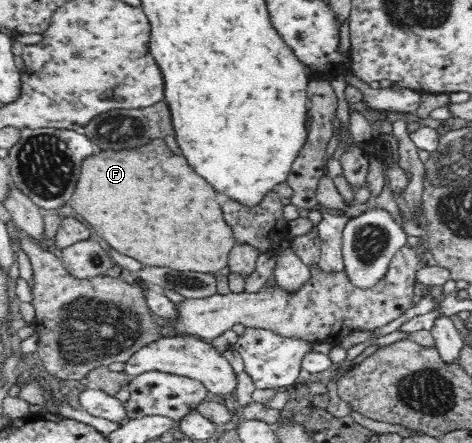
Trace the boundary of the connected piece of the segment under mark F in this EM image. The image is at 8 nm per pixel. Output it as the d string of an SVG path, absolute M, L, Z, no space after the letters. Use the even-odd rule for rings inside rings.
M154 140L146 148L122 152L100 152L81 166L82 174L74 190L70 204L94 232L111 248L148 266L166 266L180 272L216 274L228 266L228 252L237 244L233 230L224 222L220 204L216 202L216 190L204 182L186 162L176 156L162 140Z

